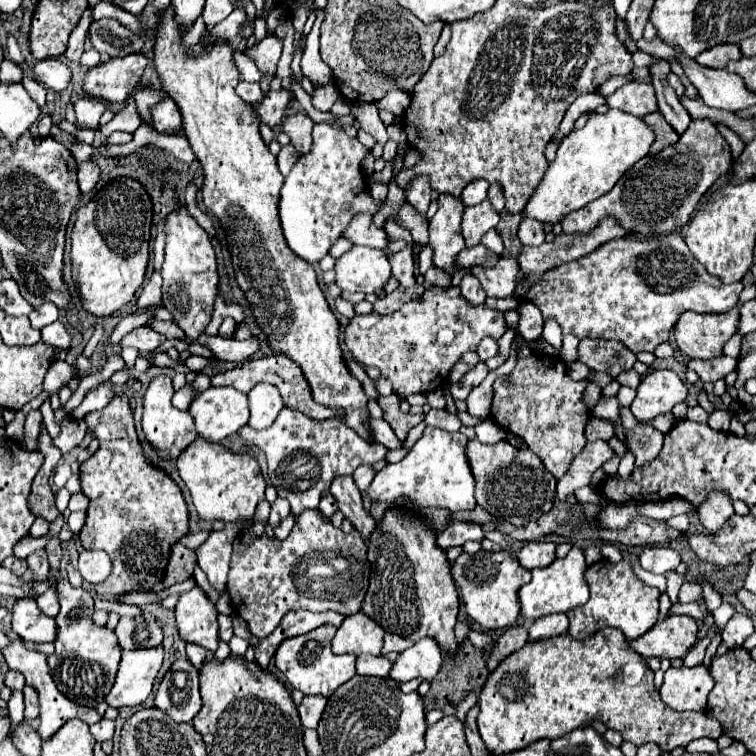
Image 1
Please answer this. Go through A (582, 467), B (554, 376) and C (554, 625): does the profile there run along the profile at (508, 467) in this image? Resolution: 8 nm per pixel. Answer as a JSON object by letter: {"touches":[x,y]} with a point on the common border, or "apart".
{"A":{"touches":[556,489]},"B":{"touches":[542,462]},"C":"apart"}

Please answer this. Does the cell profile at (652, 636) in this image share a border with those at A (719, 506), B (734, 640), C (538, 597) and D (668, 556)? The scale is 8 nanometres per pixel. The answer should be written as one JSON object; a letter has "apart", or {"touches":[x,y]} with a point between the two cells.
{"A":"apart","B":"apart","C":"apart","D":"apart"}

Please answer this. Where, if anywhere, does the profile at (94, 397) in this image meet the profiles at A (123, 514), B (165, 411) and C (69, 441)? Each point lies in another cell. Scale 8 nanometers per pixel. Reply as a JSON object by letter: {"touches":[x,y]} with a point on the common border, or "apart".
{"A":{"touches":[100,409]},"B":"apart","C":{"touches":[76,418]}}

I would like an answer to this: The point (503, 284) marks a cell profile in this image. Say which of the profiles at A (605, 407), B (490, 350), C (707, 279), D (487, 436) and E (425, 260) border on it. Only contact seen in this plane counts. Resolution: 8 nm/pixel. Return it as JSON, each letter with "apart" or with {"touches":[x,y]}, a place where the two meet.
{"A":"apart","B":"apart","C":{"touches":[516,282]},"D":"apart","E":"apart"}

